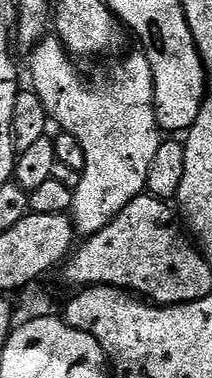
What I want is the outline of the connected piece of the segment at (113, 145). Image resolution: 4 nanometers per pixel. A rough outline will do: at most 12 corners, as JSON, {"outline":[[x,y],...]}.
{"outline":[[62,41],[30,88],[85,151],[70,216],[100,233],[147,188],[161,130],[131,53],[86,85]]}

